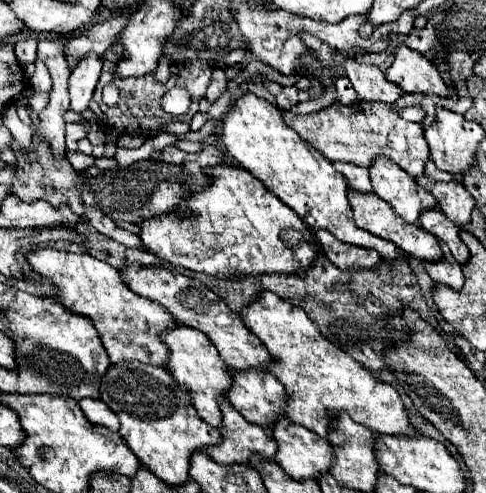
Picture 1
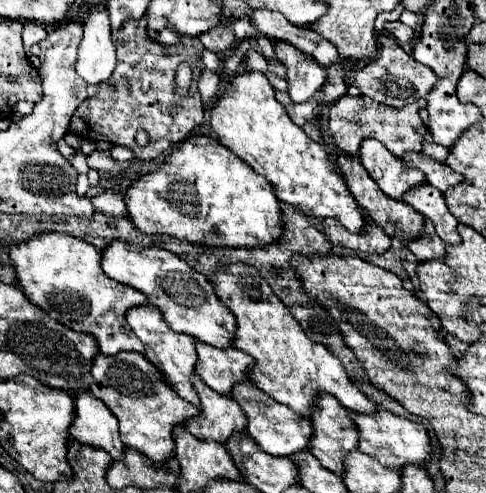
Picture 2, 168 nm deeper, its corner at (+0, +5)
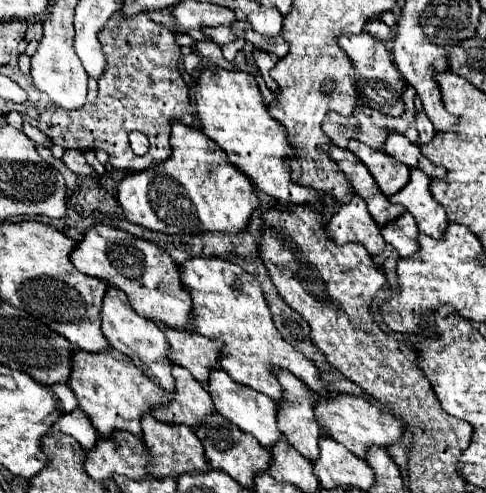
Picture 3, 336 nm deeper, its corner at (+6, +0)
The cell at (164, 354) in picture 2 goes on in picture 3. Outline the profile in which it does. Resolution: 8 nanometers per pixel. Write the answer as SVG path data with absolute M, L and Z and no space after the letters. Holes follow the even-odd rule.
M112 287L104 297L102 333L104 333L104 337L110 341L110 345L114 349L128 355L134 361L134 365L140 367L166 393L174 393L176 383L174 383L174 377L172 377L172 363L168 359L170 345L168 345L164 333L158 329L156 323L152 323L152 321L140 317L138 313L134 313L132 305L128 305L128 297L124 297L124 293L120 293L120 289L116 289L116 287Z

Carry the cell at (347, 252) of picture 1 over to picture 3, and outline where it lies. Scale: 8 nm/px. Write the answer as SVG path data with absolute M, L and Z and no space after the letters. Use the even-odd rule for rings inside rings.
M358 195L328 221L326 233L334 243L360 243L370 255L382 253L386 245L380 227L372 221L364 199Z

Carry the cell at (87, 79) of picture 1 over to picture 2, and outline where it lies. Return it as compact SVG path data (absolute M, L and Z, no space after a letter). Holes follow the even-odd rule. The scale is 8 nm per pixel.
M98 4L88 12L84 22L84 38L78 48L76 72L88 84L102 84L116 66L116 48L110 34L110 18L106 4Z

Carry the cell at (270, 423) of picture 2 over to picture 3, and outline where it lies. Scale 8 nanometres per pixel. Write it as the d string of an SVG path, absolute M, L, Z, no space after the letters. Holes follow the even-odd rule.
M214 369L210 373L208 393L212 395L216 411L220 415L224 415L228 421L232 421L234 425L238 425L240 431L254 435L260 445L272 447L282 437L282 433L278 429L278 405L268 395L258 393L258 391L254 391L250 387L244 387L244 385L236 383L224 369Z

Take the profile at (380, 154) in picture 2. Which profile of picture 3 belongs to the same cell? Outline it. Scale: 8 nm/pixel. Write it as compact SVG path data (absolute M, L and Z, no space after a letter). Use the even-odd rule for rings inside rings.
M350 141L348 149L368 167L370 175L386 197L394 195L408 183L410 169L404 163L398 163L394 157L388 157L384 151L372 149L360 141Z

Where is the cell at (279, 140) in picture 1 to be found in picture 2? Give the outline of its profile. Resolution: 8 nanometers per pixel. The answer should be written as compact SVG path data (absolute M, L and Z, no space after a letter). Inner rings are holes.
M242 72L234 76L210 112L210 126L226 148L272 184L278 200L296 206L306 216L334 218L350 232L362 232L364 216L342 180L338 164L326 154L322 144L312 142L288 118L264 74Z

